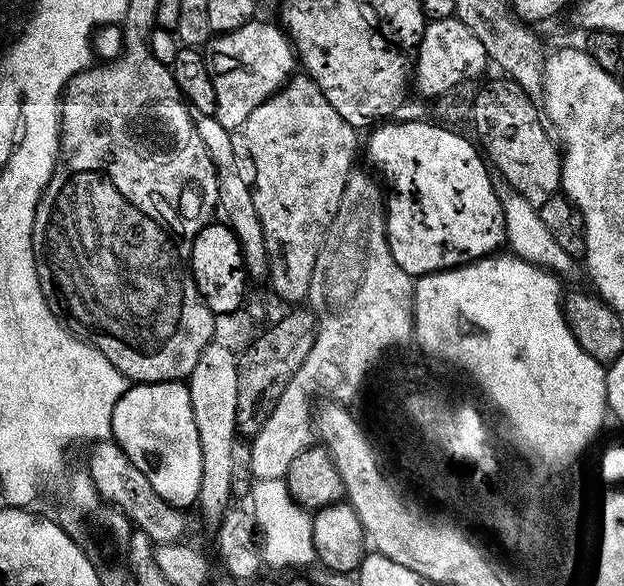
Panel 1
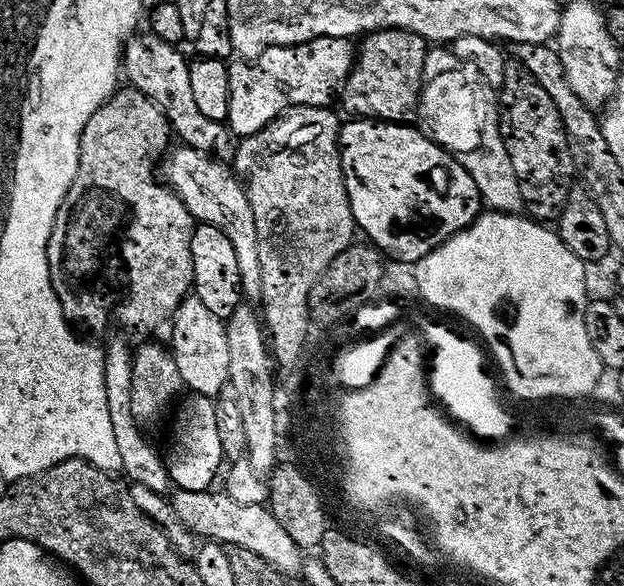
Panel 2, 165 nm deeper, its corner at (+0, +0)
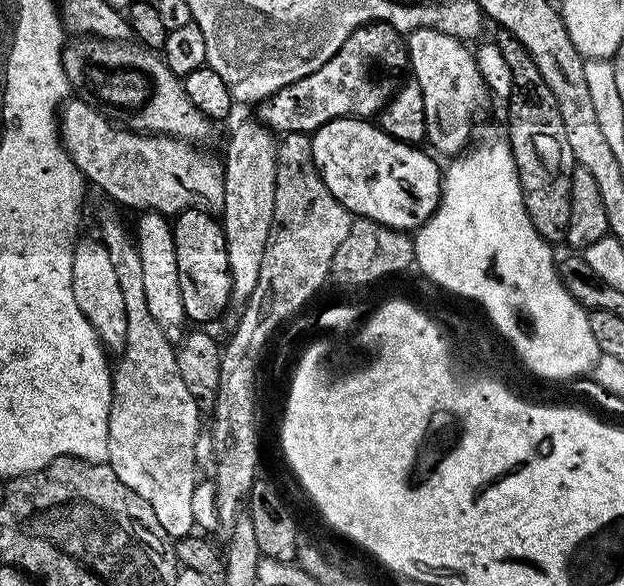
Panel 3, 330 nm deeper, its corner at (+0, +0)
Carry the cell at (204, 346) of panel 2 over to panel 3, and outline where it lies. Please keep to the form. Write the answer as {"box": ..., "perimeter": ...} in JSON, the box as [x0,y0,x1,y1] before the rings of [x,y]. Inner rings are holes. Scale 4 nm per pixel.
{"box":[134,211,186,340],"perimeter":[[[141,211],[134,228],[134,243],[142,262],[142,283],[146,289],[146,306],[154,322],[166,334],[169,340],[181,339],[180,327],[186,324],[184,306],[182,304],[182,286],[178,286],[178,254],[174,250],[174,234],[169,217],[158,213]]]}

